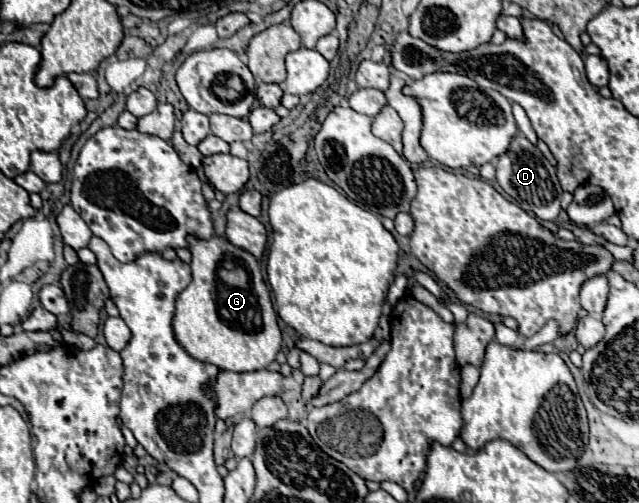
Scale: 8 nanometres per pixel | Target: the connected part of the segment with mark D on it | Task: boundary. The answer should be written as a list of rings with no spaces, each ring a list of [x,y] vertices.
[[[517,134],[511,142],[511,148],[501,154],[495,162],[497,168],[497,182],[499,186],[519,204],[529,206],[529,210],[541,220],[557,220],[561,210],[561,186],[555,176],[555,166],[541,154],[541,150],[531,144],[523,134]]]

